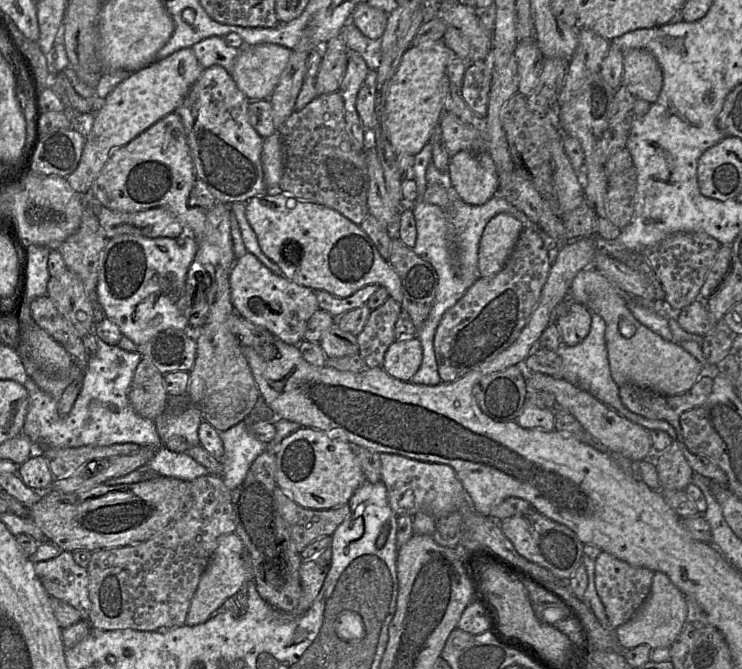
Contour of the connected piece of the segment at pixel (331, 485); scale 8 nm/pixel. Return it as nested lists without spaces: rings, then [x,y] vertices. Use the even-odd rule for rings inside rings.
[[[301,427],[285,437],[276,449],[276,484],[303,508],[328,510],[348,504],[365,482],[351,443],[331,438],[325,431]]]

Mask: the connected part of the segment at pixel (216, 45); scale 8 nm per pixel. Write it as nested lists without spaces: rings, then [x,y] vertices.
[[[211,36],[194,44],[192,50],[203,69],[222,66],[231,75],[234,62],[241,48],[230,47],[223,37]]]

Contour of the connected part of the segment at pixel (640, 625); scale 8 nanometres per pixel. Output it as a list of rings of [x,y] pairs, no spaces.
[[[655,572],[650,594],[641,608],[626,623],[615,629],[616,638],[623,650],[638,645],[647,645],[653,649],[669,648],[678,638],[688,613],[685,594],[663,572]]]

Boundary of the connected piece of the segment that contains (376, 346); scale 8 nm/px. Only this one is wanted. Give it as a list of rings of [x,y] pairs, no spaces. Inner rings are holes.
[[[392,297],[373,310],[359,335],[359,354],[368,368],[383,367],[385,353],[396,340],[395,323],[402,312],[402,304]]]

